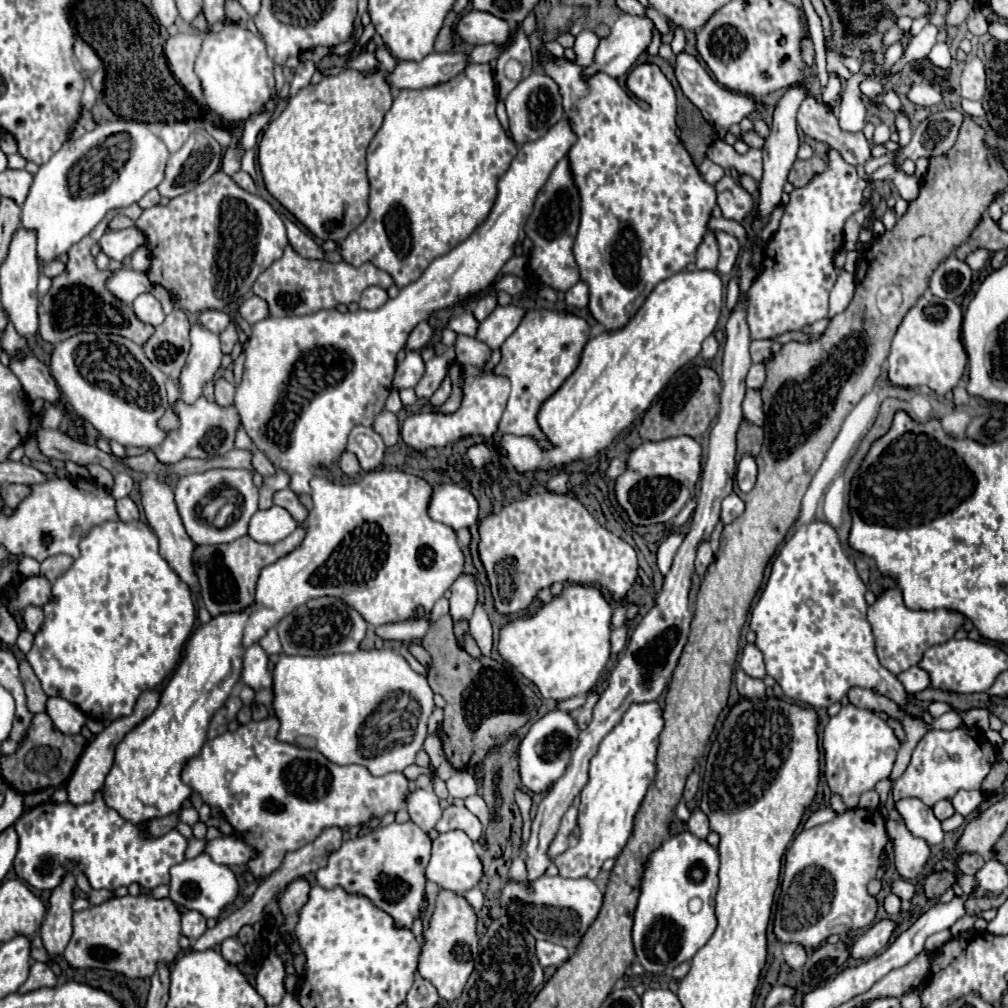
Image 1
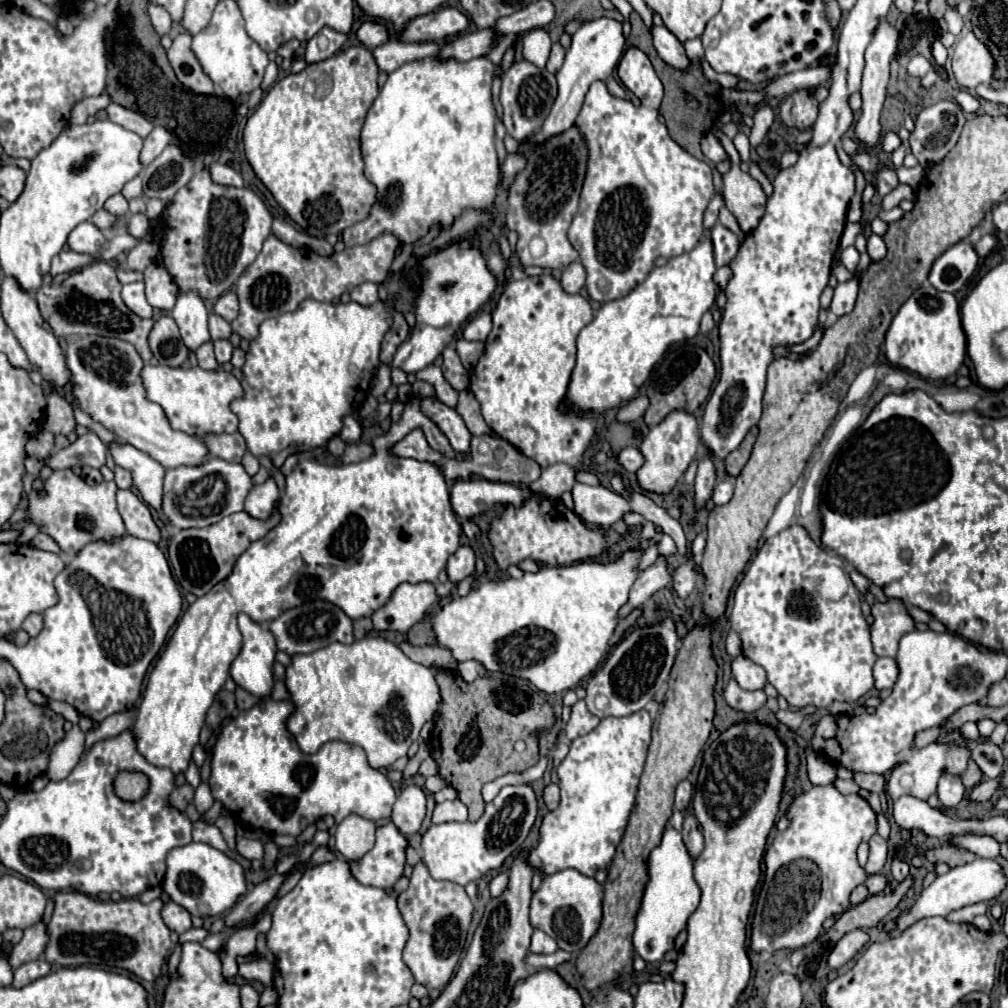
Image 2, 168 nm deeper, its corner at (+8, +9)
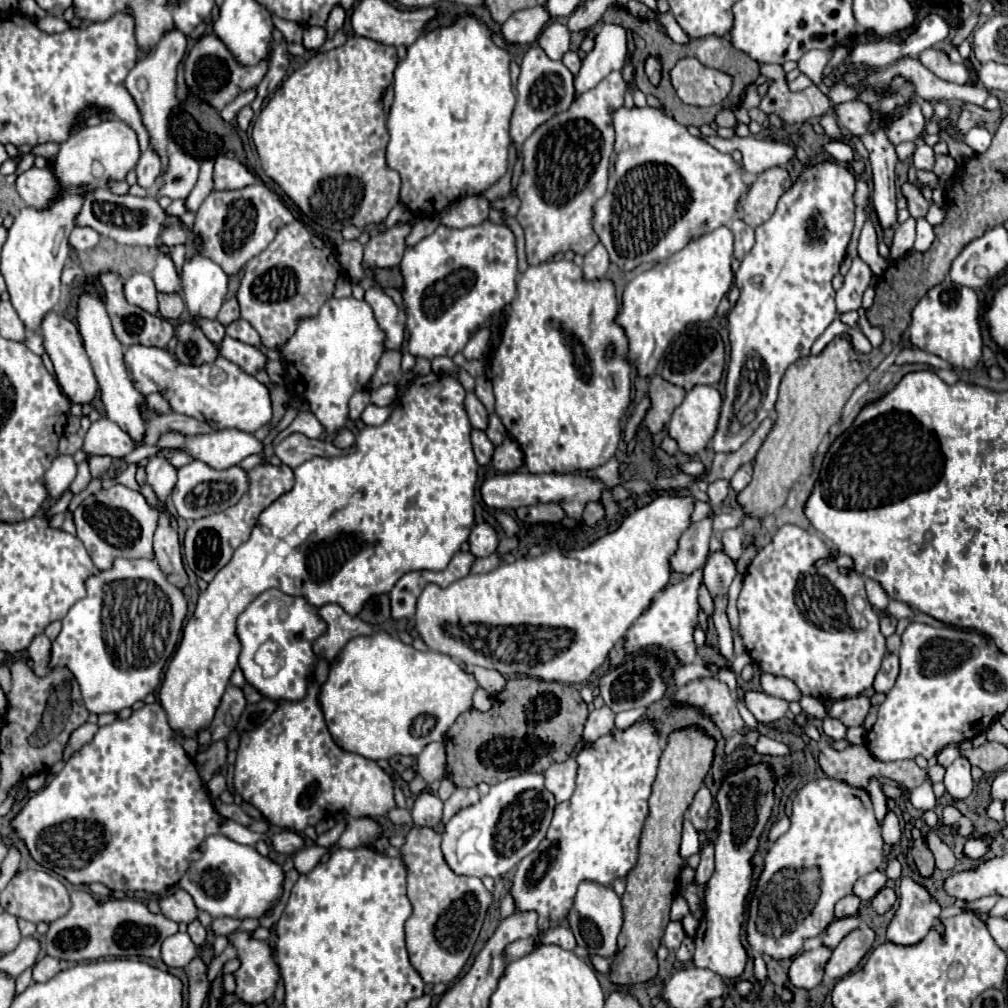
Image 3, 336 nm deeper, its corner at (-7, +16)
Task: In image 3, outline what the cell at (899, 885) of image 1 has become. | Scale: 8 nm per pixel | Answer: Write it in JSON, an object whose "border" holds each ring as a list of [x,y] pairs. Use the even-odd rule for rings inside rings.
{"border":[[[871,872],[867,876],[861,876],[853,886],[853,894],[861,900],[871,900],[879,892],[879,888],[885,886],[885,880],[887,876],[881,872]]]}

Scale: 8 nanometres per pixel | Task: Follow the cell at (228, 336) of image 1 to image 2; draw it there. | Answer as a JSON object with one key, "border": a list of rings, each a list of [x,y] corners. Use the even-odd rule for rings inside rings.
{"border":[[[216,339],[214,341],[214,353],[216,353],[216,359],[218,363],[226,363],[230,361],[230,355],[232,355],[232,343],[228,339]]]}

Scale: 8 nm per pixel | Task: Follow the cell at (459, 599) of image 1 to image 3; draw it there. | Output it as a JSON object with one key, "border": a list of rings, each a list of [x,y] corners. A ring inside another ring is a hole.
{"border":[[[487,522],[475,524],[475,526],[471,528],[469,544],[471,544],[473,556],[477,556],[477,558],[489,556],[489,554],[493,554],[493,552],[497,550],[497,544],[499,544],[497,530],[495,530],[491,524],[487,524]]]}

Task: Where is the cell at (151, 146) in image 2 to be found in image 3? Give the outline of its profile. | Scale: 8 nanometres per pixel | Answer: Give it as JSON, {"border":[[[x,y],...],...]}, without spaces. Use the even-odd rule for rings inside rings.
{"border":[[[151,148],[141,154],[137,166],[135,166],[135,172],[137,172],[137,184],[141,188],[151,188],[155,178],[161,174],[161,164],[159,164],[159,158],[155,156],[155,152],[151,152]]]}

